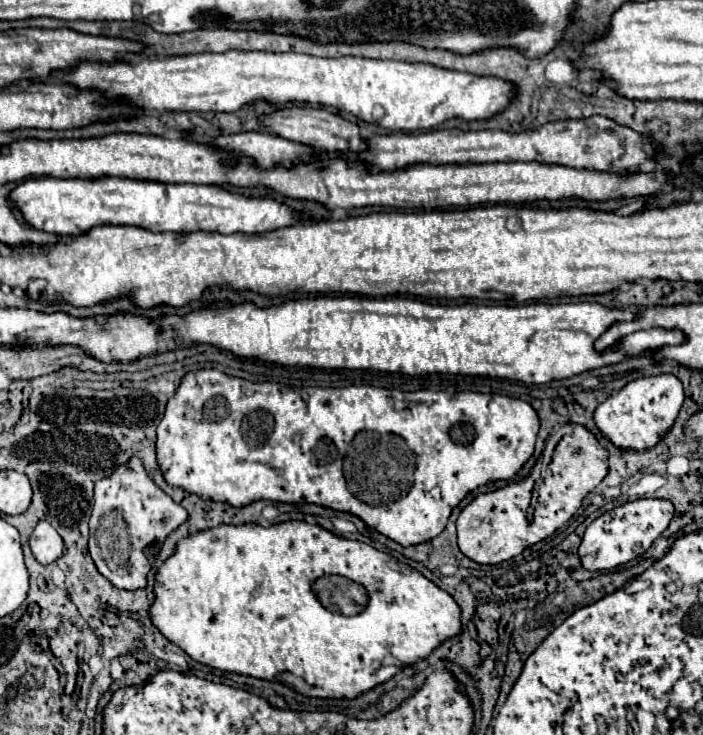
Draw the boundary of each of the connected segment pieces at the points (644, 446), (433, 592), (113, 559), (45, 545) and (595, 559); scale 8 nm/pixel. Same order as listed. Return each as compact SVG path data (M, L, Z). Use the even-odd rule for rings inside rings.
M674 375L640 377L630 381L616 395L610 395L594 411L598 431L622 451L648 451L656 447L672 429L684 401L682 383Z
M286 521L286 523L278 523L278 525L270 525L270 527L220 525L216 529L208 529L208 531L200 531L198 535L190 535L190 537L178 541L176 553L160 567L160 571L156 575L154 591L156 591L156 601L150 607L152 623L162 631L164 637L168 637L182 651L186 651L194 661L208 665L208 667L214 667L214 669L220 669L220 671L250 675L250 677L258 677L258 679L266 679L266 681L278 681L282 685L292 687L296 693L300 693L304 697L316 697L316 699L356 699L358 695L368 693L376 685L390 681L400 669L410 667L410 665L430 657L434 649L438 649L442 643L446 643L446 639L452 639L454 635L458 635L458 631L462 631L462 621L460 621L462 611L460 611L458 603L446 591L442 591L430 579L426 579L422 573L418 573L410 565L404 565L398 559L394 559L392 555L382 553L362 541L336 537L334 533L330 533L318 525L308 525L306 521ZM318 575L346 575L348 579L354 579L356 583L366 585L366 591L370 591L370 603L368 603L366 611L362 611L362 615L354 615L354 617L330 615L330 611L326 611L322 607L322 603L318 603L318 599L314 599L314 591L310 591L310 583L314 583L314 579L318 579Z
M130 459L110 477L94 485L94 509L90 517L90 555L98 571L118 589L146 589L146 577L164 539L186 523L186 509L174 503L148 477L140 459Z
M40 521L34 529L34 533L30 535L30 549L32 549L38 563L50 565L62 557L64 541L50 523Z
M638 499L632 503L624 503L612 511L602 513L596 521L592 521L582 537L578 557L584 569L588 571L610 571L622 563L632 561L642 555L656 537L668 527L674 515L674 505L668 499Z

